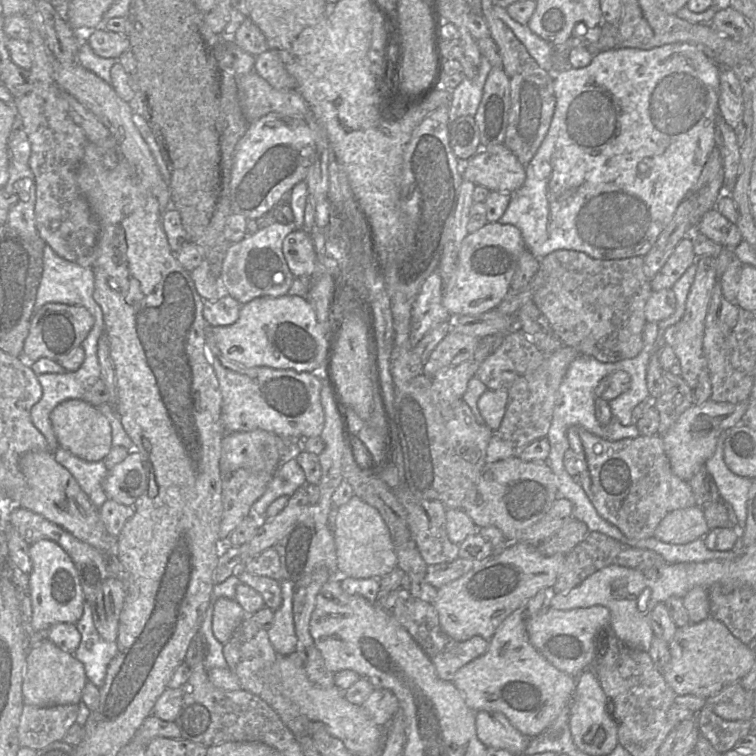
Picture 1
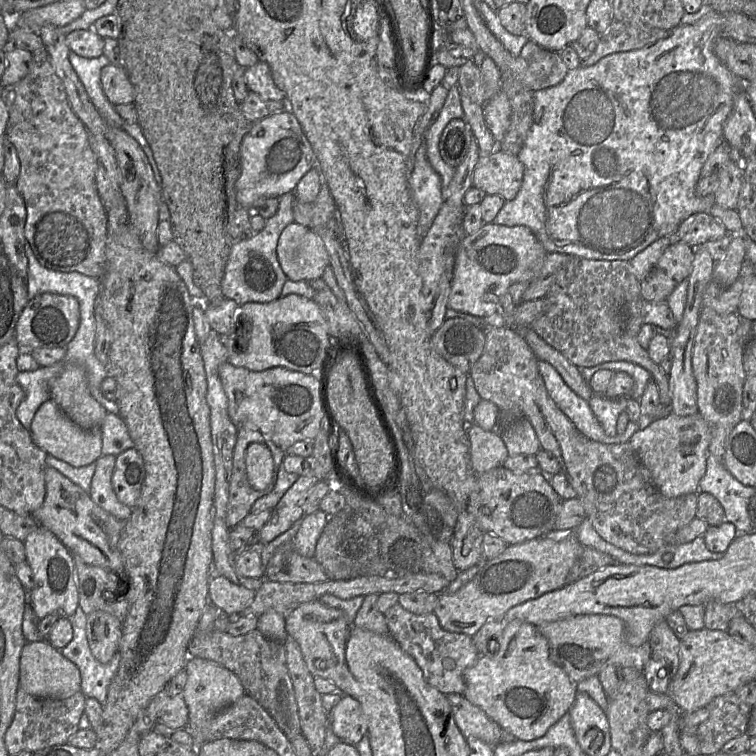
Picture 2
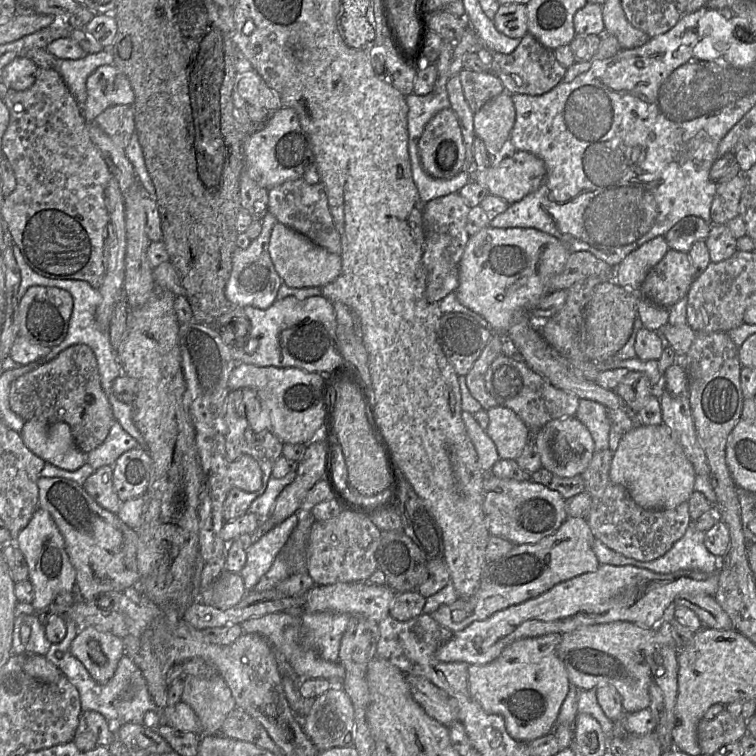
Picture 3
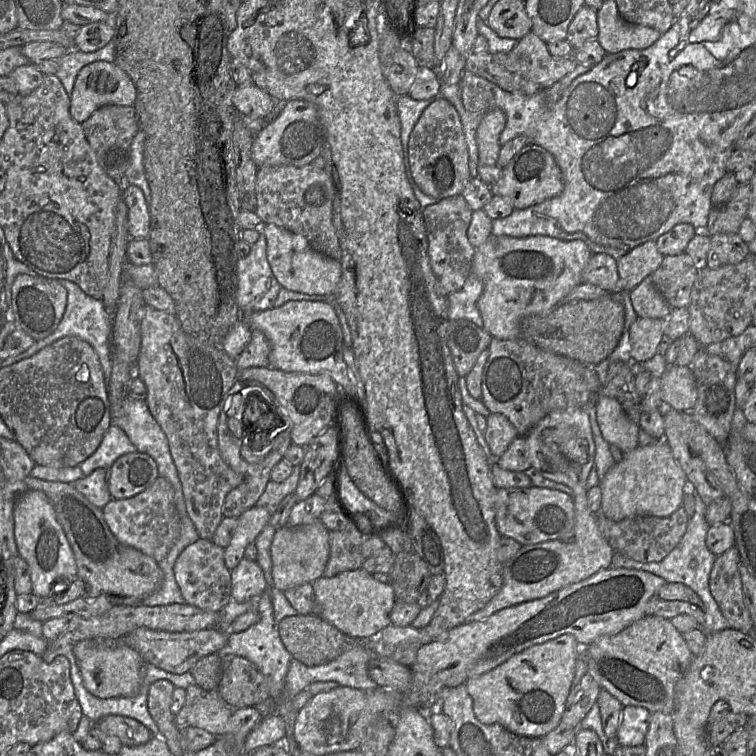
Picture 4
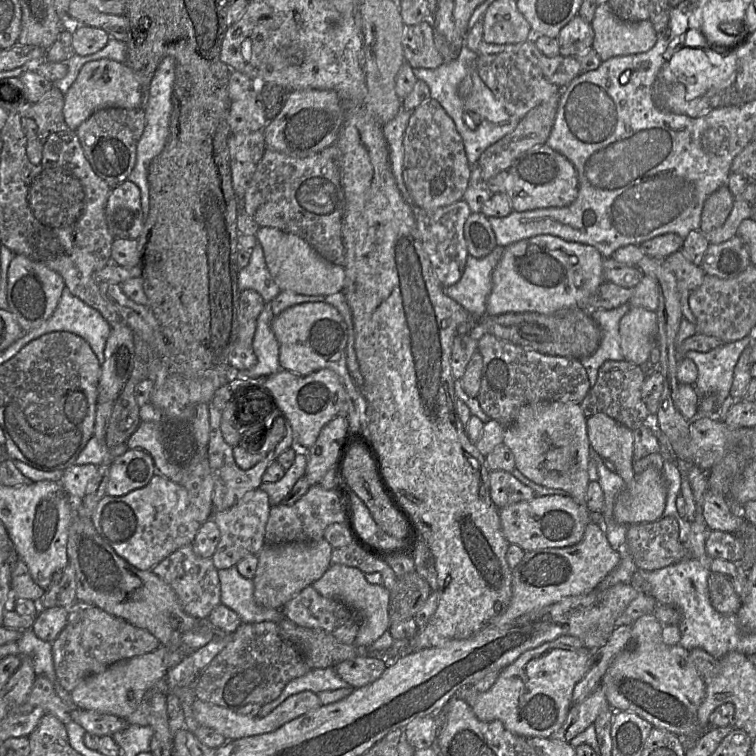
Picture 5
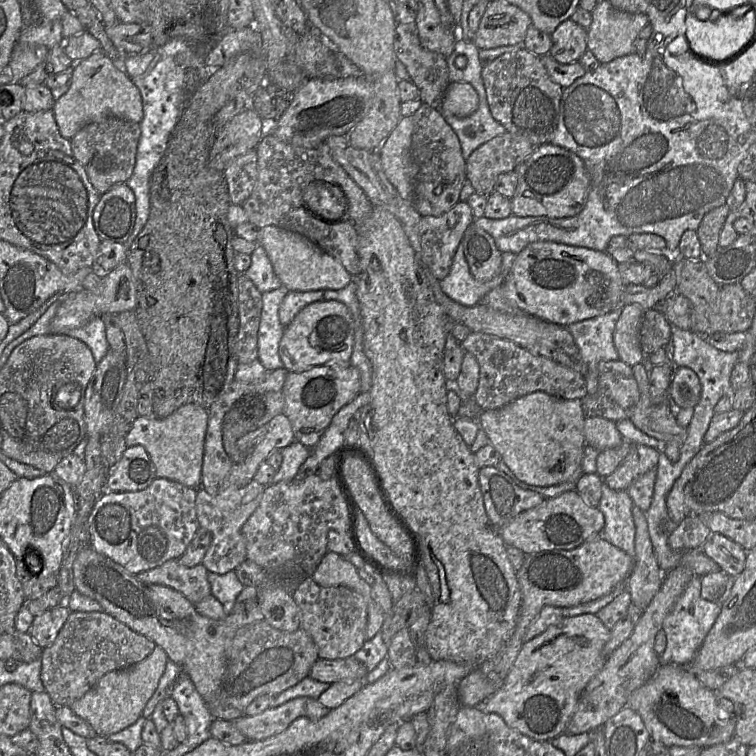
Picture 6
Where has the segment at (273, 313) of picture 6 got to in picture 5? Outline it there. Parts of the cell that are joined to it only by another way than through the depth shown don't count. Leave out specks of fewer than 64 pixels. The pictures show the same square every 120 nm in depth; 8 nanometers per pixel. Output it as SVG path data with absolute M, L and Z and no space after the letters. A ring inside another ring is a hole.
M264 302L264 308L257 319L256 331L252 341L252 348L257 357L257 362L249 369L236 371L235 378L268 377L281 369L279 344L271 329L273 317L270 303Z

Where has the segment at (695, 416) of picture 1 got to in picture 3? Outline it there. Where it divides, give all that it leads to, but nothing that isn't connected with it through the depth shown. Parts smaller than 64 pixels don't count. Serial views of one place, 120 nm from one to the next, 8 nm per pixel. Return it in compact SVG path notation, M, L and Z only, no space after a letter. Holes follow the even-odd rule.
M661 423L642 425L623 435L609 476L614 483L624 486L640 507L672 509L690 499L697 474L671 430Z

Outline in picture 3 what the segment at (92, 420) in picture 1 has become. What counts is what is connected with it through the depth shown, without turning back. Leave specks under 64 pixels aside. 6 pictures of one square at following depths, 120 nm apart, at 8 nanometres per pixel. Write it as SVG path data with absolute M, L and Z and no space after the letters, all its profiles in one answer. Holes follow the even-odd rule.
M26 421L19 434L25 446L45 463L68 471L77 470L87 463L87 454L77 448L65 422Z

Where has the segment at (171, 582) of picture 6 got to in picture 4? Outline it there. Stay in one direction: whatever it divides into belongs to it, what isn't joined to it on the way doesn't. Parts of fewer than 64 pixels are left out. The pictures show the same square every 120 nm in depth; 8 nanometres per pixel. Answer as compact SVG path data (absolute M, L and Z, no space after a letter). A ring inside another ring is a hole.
M198 538L178 556L173 567L184 603L210 611L219 611L231 600L231 573L224 561L224 548L211 540Z

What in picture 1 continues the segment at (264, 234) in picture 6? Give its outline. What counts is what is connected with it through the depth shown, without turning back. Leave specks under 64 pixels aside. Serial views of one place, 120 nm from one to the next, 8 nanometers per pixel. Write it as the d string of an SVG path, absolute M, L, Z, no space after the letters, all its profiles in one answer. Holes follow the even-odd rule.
M298 228L288 234L282 245L287 265L296 278L310 277L317 269L317 254L311 233Z

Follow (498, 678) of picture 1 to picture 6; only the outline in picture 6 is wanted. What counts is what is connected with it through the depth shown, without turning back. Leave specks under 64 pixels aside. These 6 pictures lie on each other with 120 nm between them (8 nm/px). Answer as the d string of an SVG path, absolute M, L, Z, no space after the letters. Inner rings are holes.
M591 613L568 616L560 624L549 626L544 632L523 644L503 685L482 703L481 710L497 713L511 728L537 740L551 741L565 733L580 695L591 679L604 667L607 658L603 655L603 648L610 638L610 632L597 615Z

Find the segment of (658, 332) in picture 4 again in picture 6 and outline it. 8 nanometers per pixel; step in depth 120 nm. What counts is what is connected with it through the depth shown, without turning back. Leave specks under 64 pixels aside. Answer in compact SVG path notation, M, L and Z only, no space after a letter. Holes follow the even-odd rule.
M628 304L623 307L614 331L614 344L619 358L633 366L645 360L639 338L640 325L645 309L639 304Z

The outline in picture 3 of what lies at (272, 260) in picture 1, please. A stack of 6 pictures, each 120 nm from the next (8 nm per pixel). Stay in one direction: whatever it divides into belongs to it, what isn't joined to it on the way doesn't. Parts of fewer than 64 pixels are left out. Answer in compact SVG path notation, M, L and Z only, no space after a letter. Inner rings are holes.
M266 213L260 220L261 233L250 242L246 249L236 249L232 257L232 269L225 286L225 296L231 307L244 308L251 306L267 309L276 301L277 292L282 285L282 280L272 264L268 245L271 231L277 222L275 217Z

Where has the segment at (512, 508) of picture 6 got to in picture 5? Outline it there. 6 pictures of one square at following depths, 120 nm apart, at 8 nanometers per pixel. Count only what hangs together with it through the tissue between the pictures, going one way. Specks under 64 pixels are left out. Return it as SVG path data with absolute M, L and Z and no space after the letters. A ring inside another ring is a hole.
M503 470L489 471L489 487L490 498L498 509L536 496L531 488Z

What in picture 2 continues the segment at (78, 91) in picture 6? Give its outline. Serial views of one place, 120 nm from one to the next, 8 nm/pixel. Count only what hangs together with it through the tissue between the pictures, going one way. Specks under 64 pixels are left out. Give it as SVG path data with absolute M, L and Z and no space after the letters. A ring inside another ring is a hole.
M109 64L101 71L101 86L108 101L116 106L135 101L135 90L124 69Z

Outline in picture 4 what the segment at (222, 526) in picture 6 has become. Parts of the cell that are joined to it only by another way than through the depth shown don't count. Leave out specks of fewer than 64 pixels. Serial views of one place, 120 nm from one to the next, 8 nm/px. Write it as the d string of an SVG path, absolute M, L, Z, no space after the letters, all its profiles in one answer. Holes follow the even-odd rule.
M253 506L238 517L238 525L227 547L224 561L229 570L234 569L242 558L246 547L255 542L262 529L269 524L271 514L264 508Z

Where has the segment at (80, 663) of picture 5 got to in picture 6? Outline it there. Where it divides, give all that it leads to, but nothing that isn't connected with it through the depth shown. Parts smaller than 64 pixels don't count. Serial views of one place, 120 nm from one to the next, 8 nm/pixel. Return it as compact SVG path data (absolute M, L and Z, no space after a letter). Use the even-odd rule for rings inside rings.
M71 612L55 641L42 649L41 681L56 706L71 706L108 672L145 659L155 643L105 612Z

